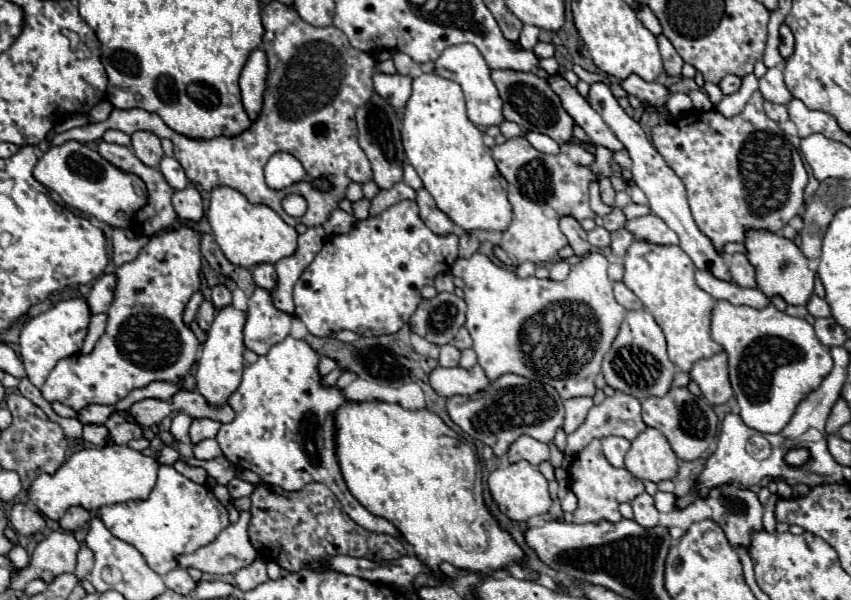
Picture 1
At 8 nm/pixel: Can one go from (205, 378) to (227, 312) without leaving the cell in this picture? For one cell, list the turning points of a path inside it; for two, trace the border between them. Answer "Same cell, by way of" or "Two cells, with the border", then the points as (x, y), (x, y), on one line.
Same cell, by way of (205, 377), (216, 328)

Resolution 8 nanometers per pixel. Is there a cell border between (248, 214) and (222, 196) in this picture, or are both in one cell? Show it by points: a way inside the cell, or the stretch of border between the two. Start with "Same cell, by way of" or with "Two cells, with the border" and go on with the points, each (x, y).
Same cell, by way of (235, 206)

